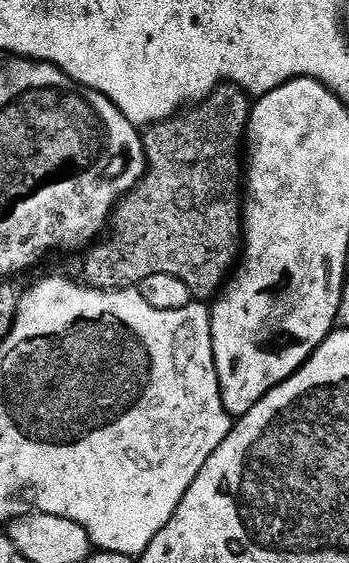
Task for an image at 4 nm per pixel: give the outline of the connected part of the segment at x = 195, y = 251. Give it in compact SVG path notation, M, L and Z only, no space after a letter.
M224 83L211 92L205 101L200 101L169 118L167 121L158 121L142 134L143 146L147 151L147 174L143 180L123 198L115 207L113 214L113 228L109 236L102 243L96 243L86 250L87 258L83 261L82 280L92 289L134 289L149 275L177 275L185 287L189 287L192 298L214 298L224 288L225 282L232 276L237 262L241 257L243 247L243 207L245 204L245 138L247 136L247 120L251 118L252 98L241 87Z

